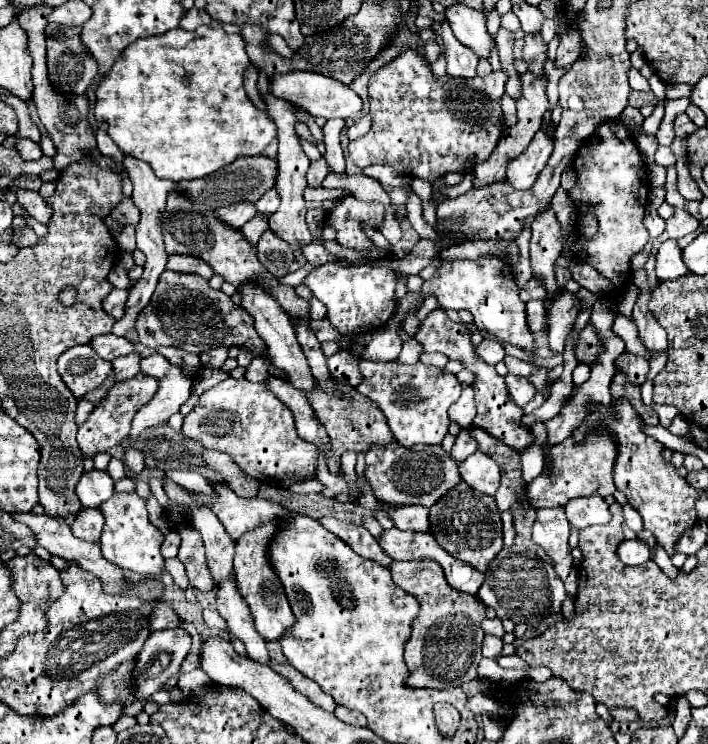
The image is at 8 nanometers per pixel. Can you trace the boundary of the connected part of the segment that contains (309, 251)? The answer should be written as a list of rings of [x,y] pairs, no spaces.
[[[310,242],[310,244],[304,244],[302,246],[302,254],[304,254],[304,258],[310,262],[310,264],[314,264],[314,266],[320,266],[320,264],[326,264],[326,262],[334,262],[336,258],[334,256],[330,256],[320,244],[316,244],[316,242]]]

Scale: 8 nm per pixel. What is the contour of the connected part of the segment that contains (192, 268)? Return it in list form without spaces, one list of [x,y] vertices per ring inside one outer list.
[[[174,254],[168,258],[168,264],[166,264],[168,270],[174,270],[174,272],[192,272],[192,274],[198,274],[206,280],[210,280],[214,276],[214,270],[204,264],[204,260],[198,260],[194,256],[182,256],[182,254]]]

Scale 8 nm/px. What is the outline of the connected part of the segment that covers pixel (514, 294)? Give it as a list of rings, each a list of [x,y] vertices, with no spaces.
[[[482,258],[478,262],[456,260],[442,262],[436,276],[422,284],[422,298],[428,294],[438,296],[440,308],[448,310],[468,310],[474,316],[478,330],[484,330],[496,340],[506,344],[518,344],[524,354],[534,356],[534,340],[526,322],[526,304],[518,296],[518,286],[512,280],[512,268],[498,258]]]

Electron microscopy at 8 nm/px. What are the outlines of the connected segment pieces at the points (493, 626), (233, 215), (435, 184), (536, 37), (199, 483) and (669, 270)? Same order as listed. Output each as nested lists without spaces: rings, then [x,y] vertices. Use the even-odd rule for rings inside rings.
[[[494,618],[494,620],[484,620],[482,622],[482,630],[486,632],[486,634],[494,634],[494,636],[504,636],[504,626],[502,626],[502,622],[498,620],[498,618]]]
[[[238,202],[238,204],[230,204],[230,206],[224,206],[224,208],[218,208],[216,210],[216,216],[234,226],[234,228],[242,228],[252,216],[256,214],[256,206],[254,204],[246,204],[246,202]]]
[[[414,48],[404,50],[400,56],[396,56],[392,62],[388,62],[370,76],[368,102],[372,126],[366,136],[350,142],[350,160],[358,168],[368,168],[376,164],[392,166],[396,172],[406,172],[410,176],[428,180],[432,188],[438,190],[444,198],[454,198],[456,188],[448,188],[444,184],[444,174],[458,172],[466,164],[470,164],[472,170],[474,166],[486,162],[490,158],[490,152],[496,148],[498,140],[504,134],[504,112],[500,104],[504,96],[504,84],[506,74],[502,70],[490,72],[484,78],[434,78],[430,64],[424,56],[420,56]]]
[[[540,33],[526,34],[522,58],[528,62],[528,70],[536,76],[544,74],[544,60],[546,60],[546,46],[540,38]]]
[[[170,470],[164,474],[170,482],[178,482],[182,488],[186,490],[194,490],[194,492],[206,492],[210,494],[212,488],[208,484],[208,480],[200,474],[200,472],[180,472],[180,470]]]
[[[666,240],[656,254],[656,276],[660,280],[676,280],[684,274],[688,274],[688,268],[682,262],[682,250],[676,240]]]

